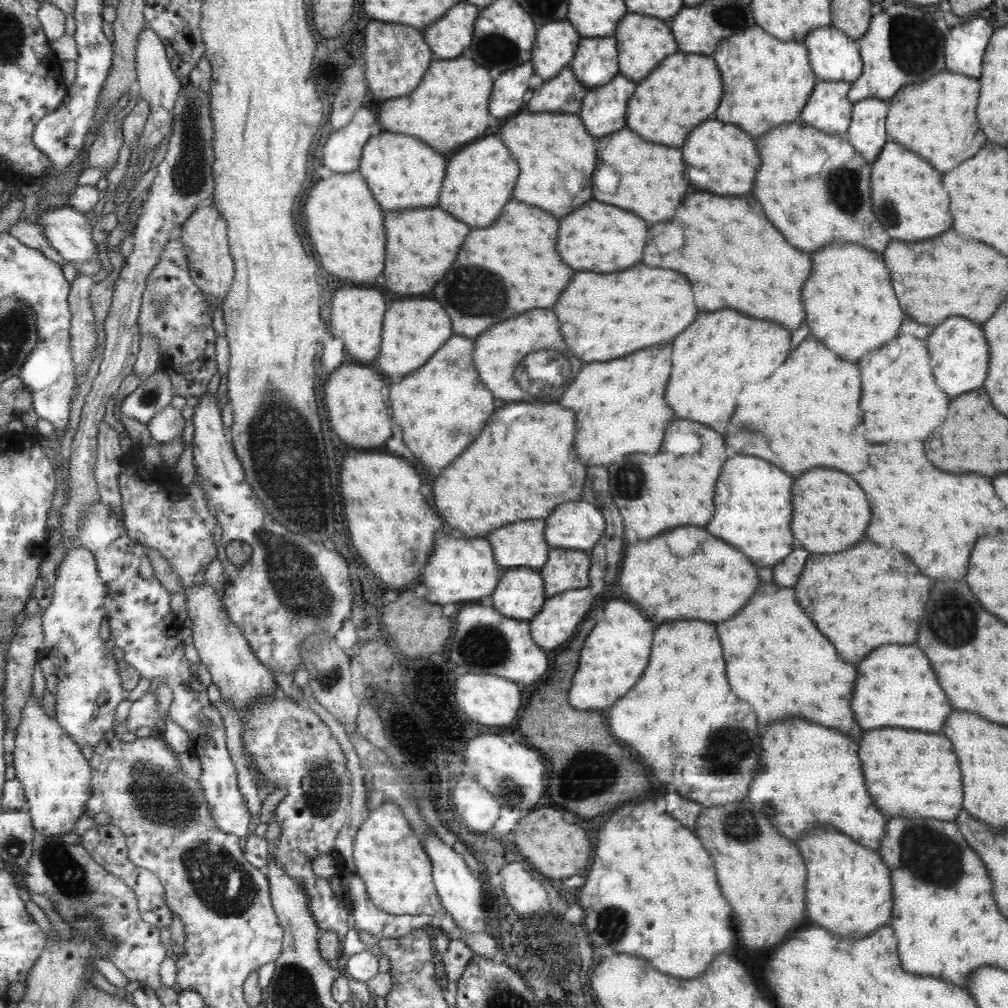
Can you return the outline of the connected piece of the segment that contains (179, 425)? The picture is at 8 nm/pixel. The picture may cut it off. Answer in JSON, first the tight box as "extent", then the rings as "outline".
{"extent":[148,404,184,444],"outline":[[[169,404],[150,420],[148,432],[152,439],[164,444],[183,438],[184,423],[181,410]]]}

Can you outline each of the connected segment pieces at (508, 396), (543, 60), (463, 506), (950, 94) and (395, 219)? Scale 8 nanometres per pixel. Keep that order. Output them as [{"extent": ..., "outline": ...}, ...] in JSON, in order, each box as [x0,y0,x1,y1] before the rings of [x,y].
[{"extent":[475,310,566,400],"outline":[[[530,310],[524,312],[518,318],[512,318],[504,324],[496,324],[492,326],[492,330],[486,330],[484,334],[480,334],[480,338],[475,338],[475,366],[480,372],[480,378],[484,378],[484,382],[488,382],[488,386],[492,386],[492,390],[496,390],[496,398],[500,400],[530,400],[528,392],[518,388],[519,377],[528,383],[528,373],[524,367],[524,356],[528,352],[536,352],[542,348],[552,348],[552,350],[564,350],[566,344],[560,336],[558,330],[558,320],[554,316],[552,310]]]},{"extent":[531,20,580,81],"outline":[[[567,20],[545,24],[536,37],[531,62],[535,63],[536,74],[544,81],[550,80],[572,62],[580,40],[579,31]]]},{"extent":[434,402,586,537],"outline":[[[514,402],[502,406],[492,414],[484,434],[468,446],[468,450],[448,468],[442,470],[438,480],[434,482],[434,508],[444,522],[460,532],[466,532],[466,537],[486,537],[488,533],[504,525],[510,525],[520,520],[540,518],[546,520],[556,510],[558,504],[581,500],[586,468],[580,462],[574,450],[576,436],[576,416],[572,410],[562,408],[560,404],[532,404],[534,414],[514,414]]]},{"extent":[887,72,986,172],"outline":[[[940,72],[922,84],[910,84],[895,94],[887,114],[887,142],[900,142],[916,154],[924,154],[940,172],[956,168],[960,162],[972,158],[984,144],[986,136],[976,118],[980,96],[980,79],[954,72]]]},{"extent":[384,208,470,294],"outline":[[[419,208],[414,210],[396,210],[388,212],[388,270],[384,270],[386,276],[386,288],[398,294],[424,294],[436,286],[446,274],[446,270],[456,260],[458,248],[468,236],[470,228],[464,222],[458,222],[448,212],[440,208]]]}]

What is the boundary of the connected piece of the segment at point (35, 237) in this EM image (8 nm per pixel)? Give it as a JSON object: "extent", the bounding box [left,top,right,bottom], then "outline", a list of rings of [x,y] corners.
{"extent":[9,219,69,265],"outline":[[[35,219],[19,220],[11,226],[9,232],[12,233],[12,236],[19,238],[26,246],[41,250],[48,258],[61,265],[69,261],[57,251],[57,248],[51,245],[51,242],[45,237],[43,226]]]}

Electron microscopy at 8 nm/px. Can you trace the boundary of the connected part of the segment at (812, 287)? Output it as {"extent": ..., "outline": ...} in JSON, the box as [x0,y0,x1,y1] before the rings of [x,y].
{"extent":[804,244,904,362],"outline":[[[828,244],[814,252],[812,258],[816,258],[816,274],[812,274],[812,278],[808,278],[808,286],[804,286],[804,306],[808,306],[808,326],[816,338],[820,336],[824,346],[832,346],[840,358],[854,362],[872,348],[880,348],[886,340],[896,338],[904,314],[894,296],[884,260],[876,252],[858,244]]]}

